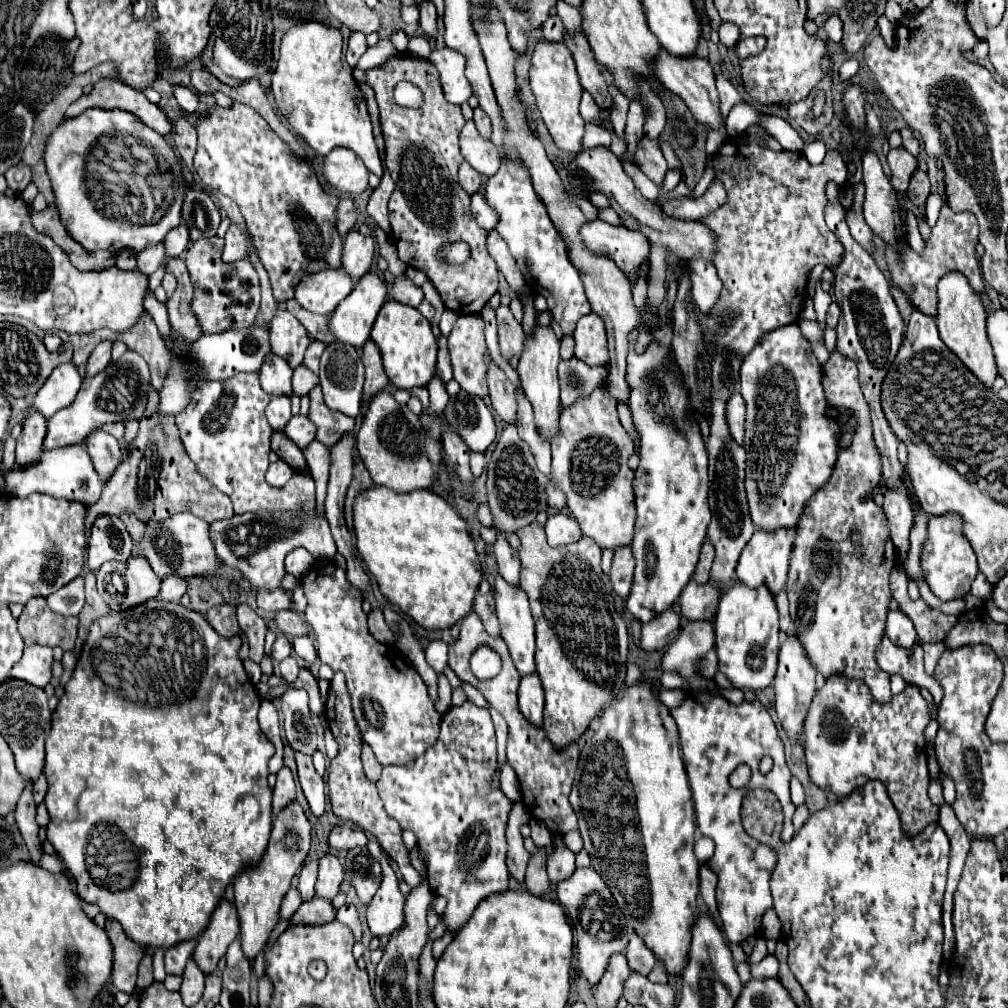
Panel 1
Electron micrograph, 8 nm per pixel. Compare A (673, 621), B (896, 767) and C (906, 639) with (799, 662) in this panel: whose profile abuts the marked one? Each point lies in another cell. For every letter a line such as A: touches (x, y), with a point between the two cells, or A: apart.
A: apart
B: touches (807, 713)
C: apart

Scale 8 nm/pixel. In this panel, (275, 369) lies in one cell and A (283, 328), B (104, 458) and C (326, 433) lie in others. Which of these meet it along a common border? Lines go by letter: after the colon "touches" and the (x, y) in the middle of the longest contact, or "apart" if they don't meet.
A: touches (283, 357)
B: apart
C: apart

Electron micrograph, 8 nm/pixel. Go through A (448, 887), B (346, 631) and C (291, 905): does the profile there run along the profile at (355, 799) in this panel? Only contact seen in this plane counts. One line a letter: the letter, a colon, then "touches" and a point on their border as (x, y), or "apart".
A: touches (385, 809)
B: touches (350, 704)
C: apart

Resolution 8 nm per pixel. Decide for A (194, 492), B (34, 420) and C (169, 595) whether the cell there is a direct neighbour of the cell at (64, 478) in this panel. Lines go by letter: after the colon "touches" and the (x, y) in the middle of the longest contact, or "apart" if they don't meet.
A: touches (100, 496)
B: touches (31, 462)
C: apart

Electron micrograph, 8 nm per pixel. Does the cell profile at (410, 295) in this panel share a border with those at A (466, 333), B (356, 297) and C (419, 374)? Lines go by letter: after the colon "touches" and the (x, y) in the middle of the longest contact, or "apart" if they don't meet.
A: apart
B: touches (386, 291)
C: touches (402, 303)

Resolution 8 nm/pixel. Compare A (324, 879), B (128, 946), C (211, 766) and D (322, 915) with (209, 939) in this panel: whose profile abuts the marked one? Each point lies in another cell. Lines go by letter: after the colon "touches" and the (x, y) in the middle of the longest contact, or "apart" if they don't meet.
A: apart
B: apart
C: touches (209, 918)
D: apart

